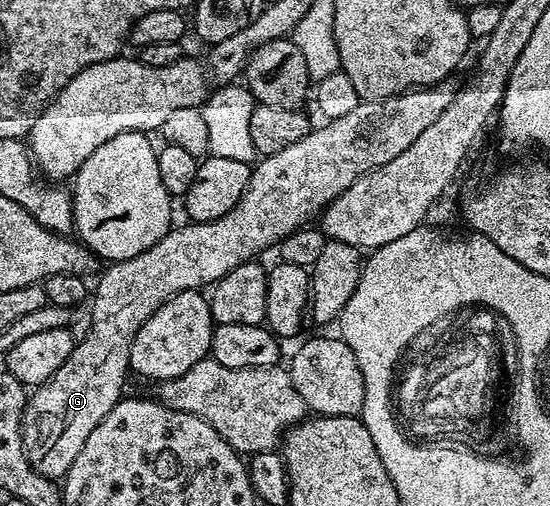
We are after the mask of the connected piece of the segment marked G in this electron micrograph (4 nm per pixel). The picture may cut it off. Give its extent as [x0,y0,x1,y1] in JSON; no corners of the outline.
[21,80,455,480]

